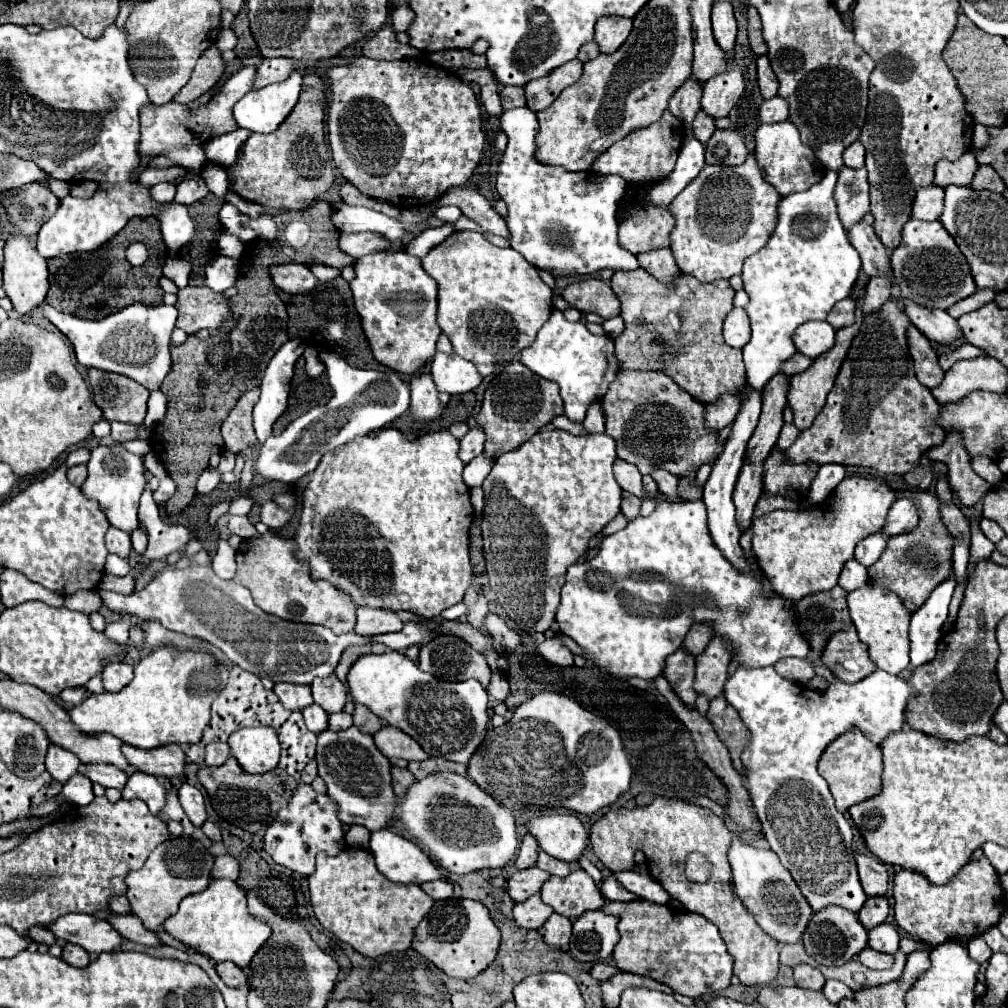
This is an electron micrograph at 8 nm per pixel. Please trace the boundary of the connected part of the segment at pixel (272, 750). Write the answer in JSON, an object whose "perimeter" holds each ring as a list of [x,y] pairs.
{"perimeter":[[[270,726],[240,728],[228,738],[232,756],[250,774],[270,772],[278,766],[280,742],[276,730]]]}

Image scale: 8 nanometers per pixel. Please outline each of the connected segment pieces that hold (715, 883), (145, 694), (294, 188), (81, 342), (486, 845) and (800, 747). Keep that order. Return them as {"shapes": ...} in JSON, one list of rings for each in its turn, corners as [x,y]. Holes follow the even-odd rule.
{"shapes":[[[[657,796],[646,806],[610,810],[592,826],[590,834],[592,850],[596,852],[600,862],[606,864],[606,868],[610,868],[612,872],[632,868],[634,852],[642,850],[646,854],[648,874],[656,878],[658,884],[672,894],[672,898],[680,900],[686,910],[696,912],[718,926],[720,936],[734,958],[734,974],[740,978],[740,982],[746,986],[762,986],[772,982],[778,974],[778,942],[772,940],[772,936],[768,936],[756,924],[754,916],[734,894],[732,872],[726,858],[730,840],[732,832],[726,828],[724,820],[712,810],[664,796]],[[690,852],[702,852],[710,858],[710,882],[688,882],[684,874],[684,860]]],[[[158,648],[134,666],[132,682],[112,694],[90,694],[82,704],[68,710],[70,720],[82,734],[112,734],[124,744],[152,750],[164,744],[196,744],[210,720],[210,704],[224,688],[228,670],[204,652],[176,652]]],[[[306,74],[296,108],[288,114],[284,124],[272,134],[250,134],[242,156],[228,168],[230,184],[236,194],[248,202],[262,206],[286,206],[300,210],[320,192],[334,184],[334,168],[324,140],[324,80],[316,74]]],[[[40,304],[38,308],[74,346],[78,364],[86,368],[108,370],[116,374],[124,374],[148,390],[160,388],[164,376],[168,374],[172,360],[170,360],[170,334],[176,328],[178,310],[174,306],[142,306],[132,304],[116,314],[110,314],[102,320],[84,320],[78,316],[70,316],[58,312],[50,304]]],[[[432,772],[422,780],[414,780],[404,796],[396,798],[394,818],[404,826],[408,838],[428,852],[430,860],[434,860],[438,866],[452,874],[504,868],[514,858],[518,848],[512,812],[498,804],[492,796],[488,796],[474,780],[468,780],[468,776],[456,772]]],[[[736,666],[736,670],[728,676],[724,684],[726,702],[736,708],[736,712],[740,714],[742,722],[750,732],[750,738],[742,752],[742,764],[744,764],[744,780],[748,786],[752,806],[756,810],[758,820],[762,822],[762,830],[770,848],[778,854],[780,862],[788,868],[788,872],[800,886],[802,894],[806,896],[814,912],[822,910],[828,904],[838,904],[842,908],[858,912],[866,902],[866,894],[858,880],[856,862],[850,852],[852,828],[846,822],[846,818],[836,810],[828,784],[822,780],[822,776],[816,770],[816,762],[824,752],[824,748],[836,736],[848,732],[852,726],[860,728],[874,744],[880,744],[880,740],[884,740],[890,732],[900,730],[906,704],[914,696],[916,690],[912,690],[908,680],[900,678],[898,674],[888,674],[880,668],[874,670],[870,676],[866,676],[866,680],[858,680],[856,684],[834,680],[824,692],[806,690],[782,678],[774,670],[774,666],[764,666],[764,668]]]]}

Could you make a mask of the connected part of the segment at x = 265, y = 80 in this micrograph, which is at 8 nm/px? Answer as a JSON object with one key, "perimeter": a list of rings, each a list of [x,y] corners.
{"perimeter":[[[264,58],[256,72],[254,88],[262,88],[274,82],[284,82],[284,78],[290,76],[292,70],[304,70],[298,60],[292,58]]]}

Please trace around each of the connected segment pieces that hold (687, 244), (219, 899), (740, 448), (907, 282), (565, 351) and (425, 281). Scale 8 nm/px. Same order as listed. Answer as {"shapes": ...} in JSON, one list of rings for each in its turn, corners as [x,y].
{"shapes":[[[[752,152],[740,166],[728,168],[706,164],[668,204],[668,212],[676,220],[676,226],[670,232],[670,248],[680,272],[692,274],[700,282],[718,278],[728,280],[742,274],[744,260],[758,252],[776,230],[780,200],[776,188],[762,178]]],[[[210,880],[208,888],[200,894],[190,894],[180,902],[180,910],[164,922],[170,936],[198,950],[214,962],[234,962],[246,968],[260,946],[270,938],[270,928],[250,916],[246,908],[246,892],[232,880]]],[[[748,386],[746,390],[746,398],[742,400],[742,408],[734,420],[734,426],[732,426],[732,432],[728,436],[728,444],[724,446],[724,452],[722,456],[716,460],[712,472],[710,472],[710,478],[708,482],[704,484],[704,504],[706,504],[706,510],[708,510],[708,530],[710,530],[710,536],[716,544],[716,548],[720,548],[720,552],[730,560],[730,564],[740,570],[740,572],[746,572],[748,568],[748,560],[738,544],[738,538],[740,538],[740,530],[736,526],[736,518],[734,518],[734,502],[732,502],[732,492],[734,492],[734,484],[736,484],[736,478],[738,478],[738,472],[742,468],[742,462],[744,462],[744,452],[746,452],[746,444],[758,424],[758,416],[760,416],[760,406],[762,406],[762,400],[760,400],[760,390],[754,390]]],[[[908,220],[902,230],[902,242],[892,252],[892,272],[900,284],[902,300],[912,300],[926,308],[948,310],[956,302],[976,292],[976,282],[970,272],[970,264],[958,250],[954,238],[942,228],[940,222]]],[[[557,309],[552,311],[550,318],[540,328],[534,344],[524,348],[520,362],[534,374],[548,378],[560,386],[564,414],[576,424],[582,424],[588,408],[606,394],[608,386],[614,382],[620,370],[614,354],[614,342],[608,336],[594,336],[584,323],[562,319],[562,313]]],[[[374,252],[356,260],[354,268],[356,278],[350,282],[350,288],[354,294],[356,312],[362,318],[362,328],[366,332],[374,358],[400,374],[414,374],[434,356],[436,340],[442,334],[440,326],[436,324],[436,280],[424,272],[424,268],[420,266],[420,258],[410,256],[406,252]]]]}

